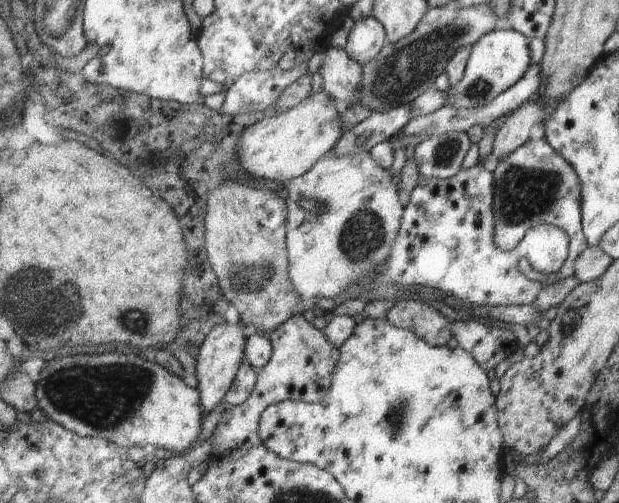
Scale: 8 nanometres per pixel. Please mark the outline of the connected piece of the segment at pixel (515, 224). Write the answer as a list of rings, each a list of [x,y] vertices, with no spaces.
[[[527,140],[497,163],[493,175],[493,243],[499,251],[511,251],[521,241],[524,231],[533,224],[549,223],[561,229],[567,237],[567,257],[561,269],[555,273],[535,271],[525,258],[518,258],[517,269],[542,286],[548,286],[563,278],[573,276],[573,263],[577,255],[588,245],[580,225],[579,180],[571,166],[544,140]]]

